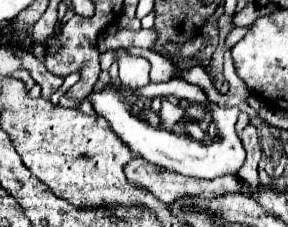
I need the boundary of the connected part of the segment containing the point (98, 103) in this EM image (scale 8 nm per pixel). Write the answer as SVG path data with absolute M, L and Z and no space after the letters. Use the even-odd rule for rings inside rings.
M179 77L169 79L165 83L149 83L147 87L137 89L137 91L127 89L127 97L117 97L117 91L121 91L121 89L123 89L121 85L107 85L101 93L89 95L89 101L93 103L93 109L111 123L113 133L133 153L137 153L147 163L163 167L163 169L169 169L169 171L175 171L175 173L181 173L181 175L187 175L187 177L209 179L209 181L217 179L221 175L229 175L229 173L233 175L243 165L243 161L245 161L245 149L243 149L241 139L235 133L235 121L237 121L239 109L223 109L223 107L217 107L215 103L209 103L209 99L207 99L207 95L203 93L201 87L191 85L191 83L187 83L185 79L179 79ZM157 97L177 97L177 99L185 99L189 103L207 105L211 109L211 113L213 113L213 121L217 125L217 135L221 139L215 139L215 143L205 145L205 143L195 141L191 137L177 135L173 131L153 127L147 121L145 111L151 105L151 101L157 99Z

